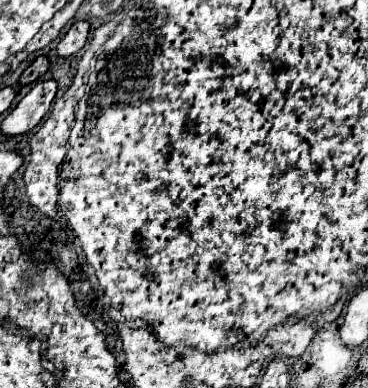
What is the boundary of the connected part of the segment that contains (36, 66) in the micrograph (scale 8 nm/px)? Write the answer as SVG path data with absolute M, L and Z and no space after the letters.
M38 56L20 76L20 84L34 84L36 80L40 80L50 68L50 60L46 56Z

